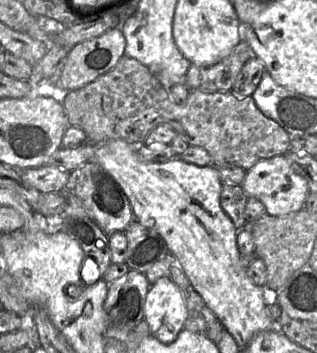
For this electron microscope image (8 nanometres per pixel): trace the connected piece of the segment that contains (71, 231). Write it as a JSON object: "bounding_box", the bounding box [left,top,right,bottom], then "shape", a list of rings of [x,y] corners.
{"bounding_box":[60,216,112,279],"shape":[[[89,216],[64,217],[60,231],[77,241],[86,255],[85,260],[95,260],[99,268],[99,277],[103,279],[112,264],[108,235]]]}

